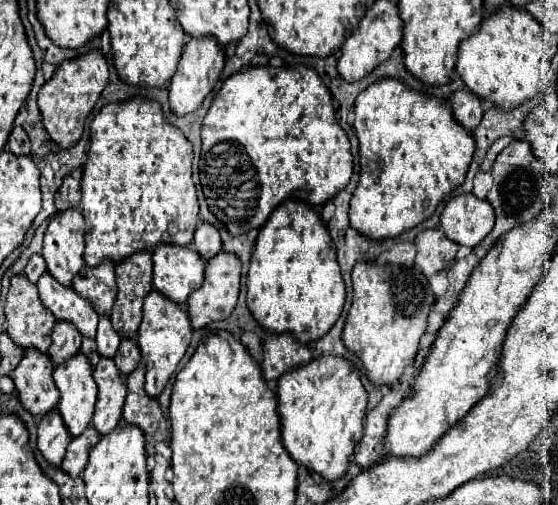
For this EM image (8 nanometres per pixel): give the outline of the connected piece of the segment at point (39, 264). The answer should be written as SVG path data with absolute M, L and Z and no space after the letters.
M33 255L31 257L31 261L27 263L27 267L25 267L25 277L31 281L31 283L37 283L37 279L41 277L45 273L45 259L43 259L43 255Z

